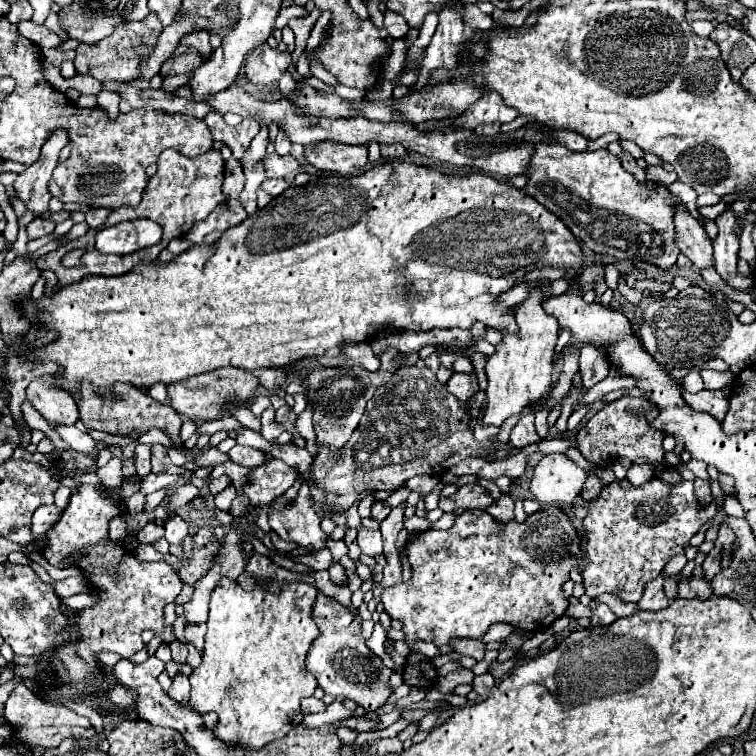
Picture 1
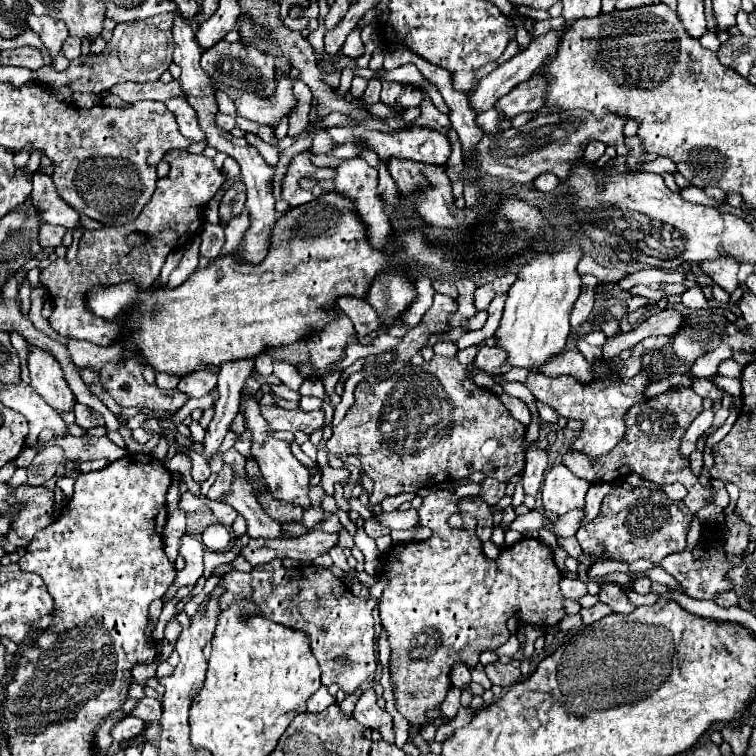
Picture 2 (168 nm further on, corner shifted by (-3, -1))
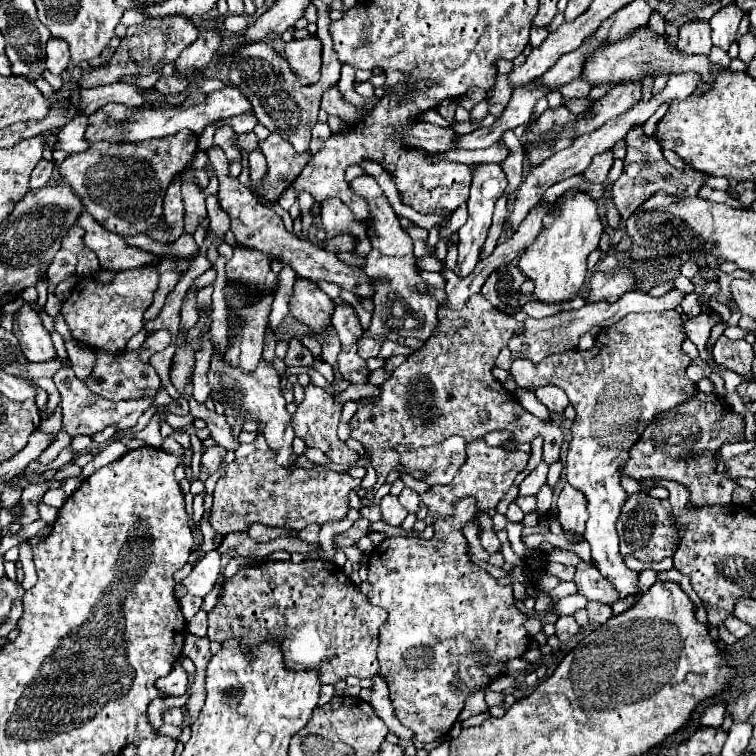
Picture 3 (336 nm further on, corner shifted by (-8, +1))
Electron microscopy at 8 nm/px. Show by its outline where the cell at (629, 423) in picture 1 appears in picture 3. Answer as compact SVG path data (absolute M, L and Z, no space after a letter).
M704 393L690 395L674 409L656 415L646 425L638 443L630 447L630 457L620 467L620 473L638 481L648 477L678 481L688 487L692 507L730 505L736 483L732 479L716 475L716 463L712 461L712 455L720 449L724 441L734 443L734 435L742 435L744 419L738 417L730 407L726 407L716 395L704 395L704 399L700 395Z

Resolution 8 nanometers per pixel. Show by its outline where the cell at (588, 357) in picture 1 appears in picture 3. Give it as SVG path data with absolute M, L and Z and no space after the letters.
M702 311L696 317L682 313L682 329L688 335L688 339L692 339L692 341L706 341L710 335L710 329L714 325L716 325L716 321L712 321L706 311Z

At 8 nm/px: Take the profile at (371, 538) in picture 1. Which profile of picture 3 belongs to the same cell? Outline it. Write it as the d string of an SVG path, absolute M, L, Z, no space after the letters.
M386 495L386 497L382 499L382 503L380 503L380 513L382 513L382 521L384 521L386 525L392 525L392 527L402 525L402 521L404 521L406 515L408 515L408 511L406 511L406 509L398 503L398 499L392 497L392 495Z

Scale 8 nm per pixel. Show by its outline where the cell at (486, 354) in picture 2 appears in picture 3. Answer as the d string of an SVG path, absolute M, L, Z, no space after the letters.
M676 289L668 291L662 297L650 297L648 293L642 293L642 291L630 291L630 293L624 293L616 301L590 301L590 303L586 303L578 311L566 311L566 313L557 313L542 319L528 317L524 321L524 331L516 333L510 339L510 347L512 347L514 353L520 355L520 359L542 361L550 353L560 353L560 351L566 351L566 349L576 349L578 347L578 339L584 333L588 333L592 327L610 327L610 325L618 323L622 317L626 317L628 313L646 313L646 311L676 309L676 305L680 305L682 297L684 297L684 293L680 293Z

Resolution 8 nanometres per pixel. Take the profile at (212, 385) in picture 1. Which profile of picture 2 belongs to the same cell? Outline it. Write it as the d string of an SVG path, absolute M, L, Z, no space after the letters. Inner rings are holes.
M71 339L67 343L67 349L71 353L73 363L79 369L91 369L99 373L101 385L103 389L117 401L117 405L121 407L147 407L151 411L177 411L185 405L185 401L189 399L185 393L181 393L179 389L171 389L171 391L163 391L157 385L149 385L143 375L141 375L141 363L139 359L127 359L127 351L123 351L121 345L111 345L111 347L99 347L95 343L89 341L75 341ZM119 359L123 359L123 363L119 363Z

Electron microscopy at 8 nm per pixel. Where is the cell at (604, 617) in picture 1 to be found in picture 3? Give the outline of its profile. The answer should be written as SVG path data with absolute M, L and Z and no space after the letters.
M592 601L586 605L586 611L588 611L588 617L590 617L590 623L606 623L610 617L612 617L612 607L604 605L604 603L598 603L598 601Z

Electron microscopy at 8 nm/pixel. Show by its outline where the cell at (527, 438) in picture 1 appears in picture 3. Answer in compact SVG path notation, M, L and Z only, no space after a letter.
M544 483L536 495L538 499L538 507L536 507L536 513L540 515L540 519L544 519L544 513L552 507L552 489L548 487L548 483Z

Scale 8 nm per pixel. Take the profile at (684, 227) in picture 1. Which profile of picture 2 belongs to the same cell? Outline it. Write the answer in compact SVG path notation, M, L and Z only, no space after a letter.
M719 257L715 261L703 261L701 269L727 293L733 293L739 287L739 281L735 279L735 271L739 269L739 265L731 257Z

